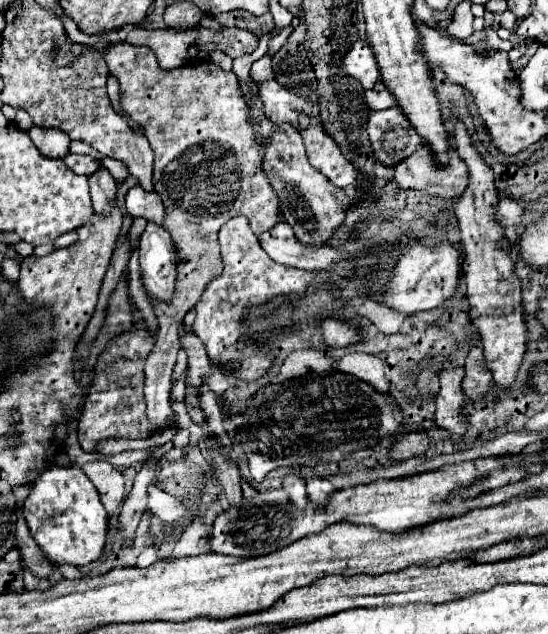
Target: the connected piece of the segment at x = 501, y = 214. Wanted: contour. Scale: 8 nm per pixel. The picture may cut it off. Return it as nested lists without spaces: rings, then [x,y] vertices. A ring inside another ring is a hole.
[[[500,198],[496,206],[496,220],[502,226],[520,226],[524,216],[524,206],[514,202],[512,198]]]

